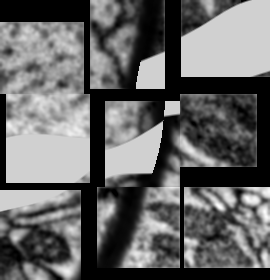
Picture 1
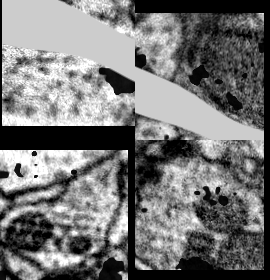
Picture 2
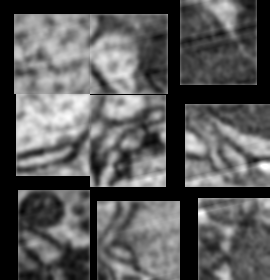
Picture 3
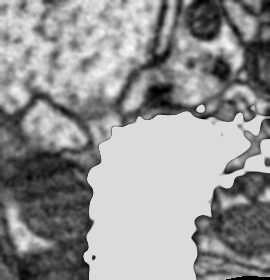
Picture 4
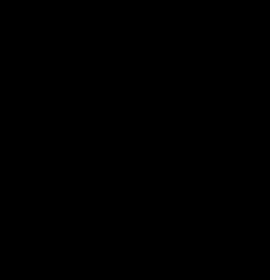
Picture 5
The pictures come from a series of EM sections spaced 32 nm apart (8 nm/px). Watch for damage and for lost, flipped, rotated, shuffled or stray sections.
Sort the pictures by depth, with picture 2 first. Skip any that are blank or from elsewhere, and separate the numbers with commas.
2, 3, 4, 1

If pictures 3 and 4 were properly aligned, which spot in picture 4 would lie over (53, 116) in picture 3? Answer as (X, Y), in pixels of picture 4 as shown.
(126, 37)

